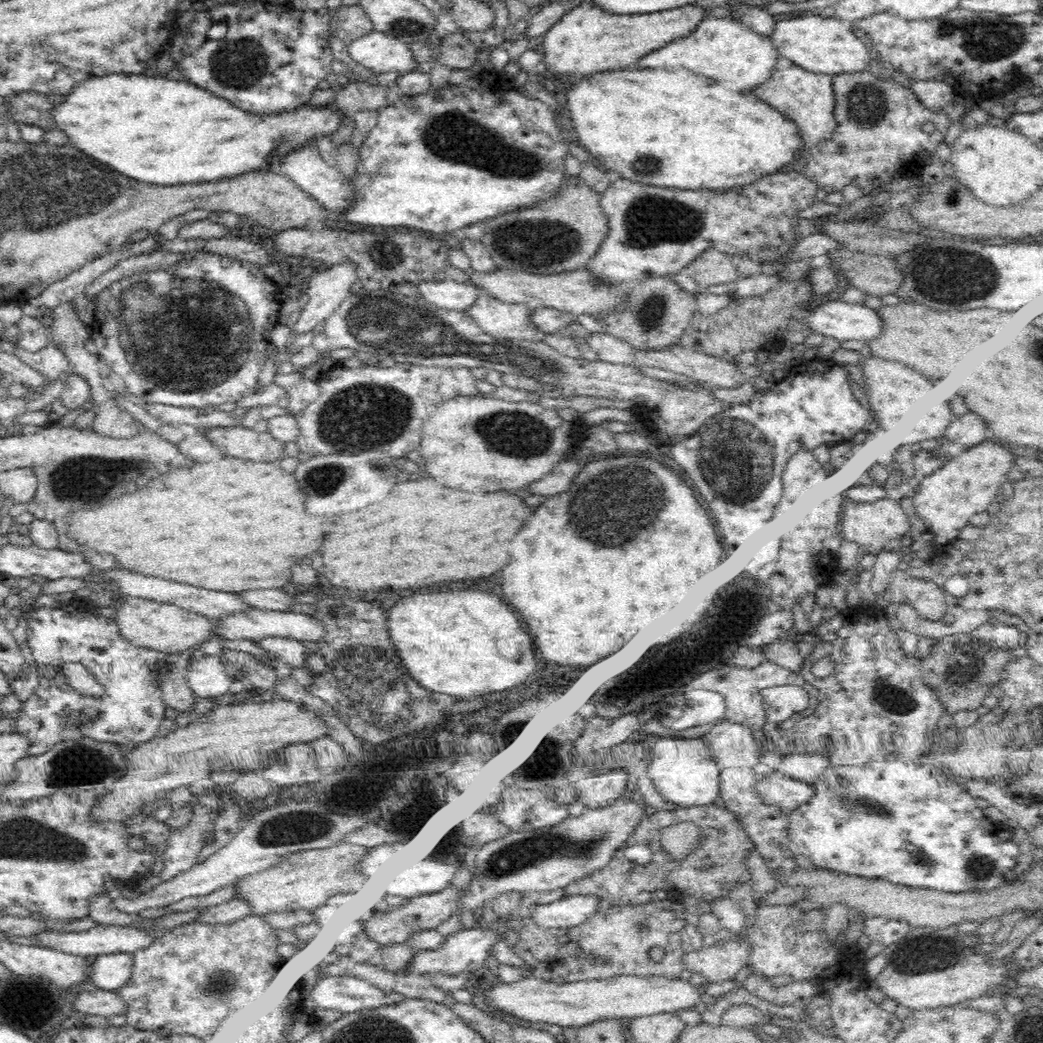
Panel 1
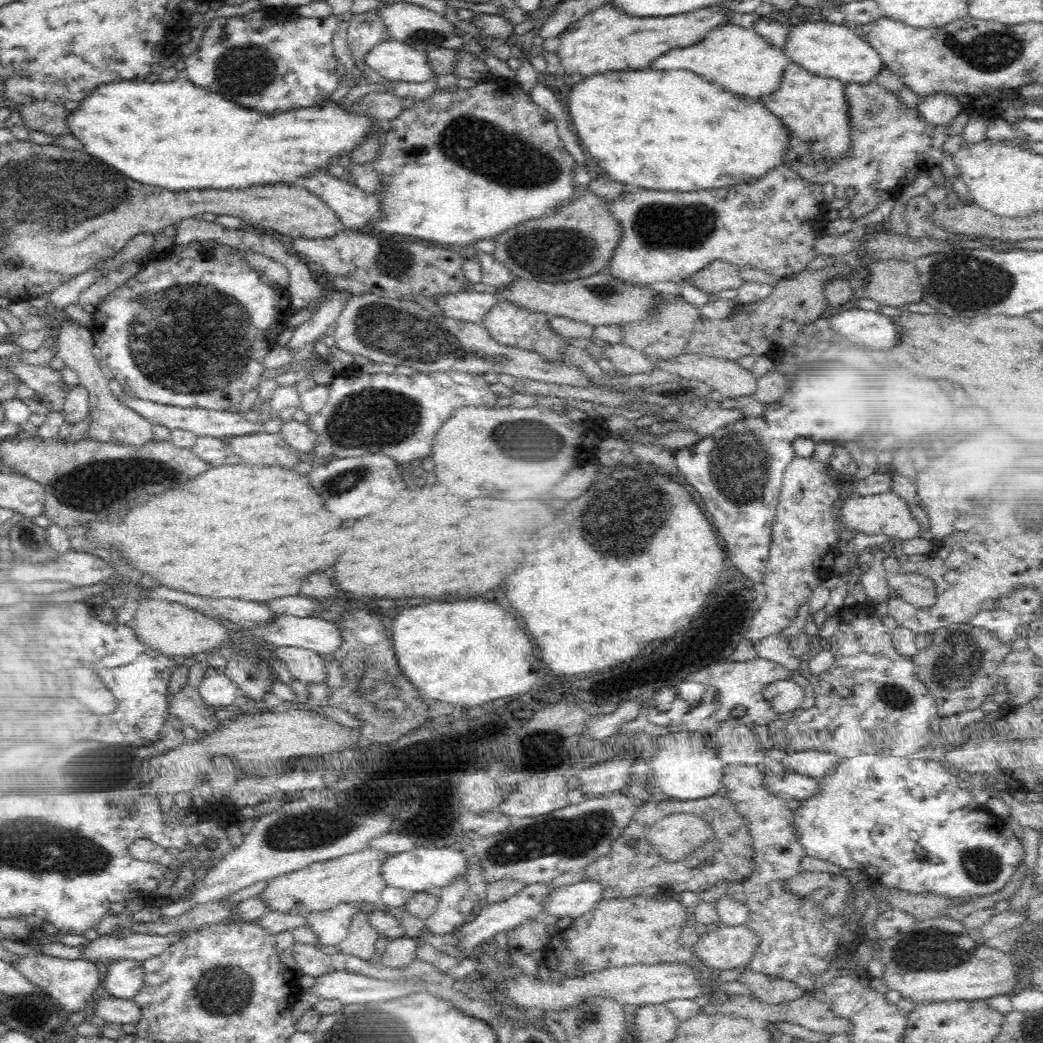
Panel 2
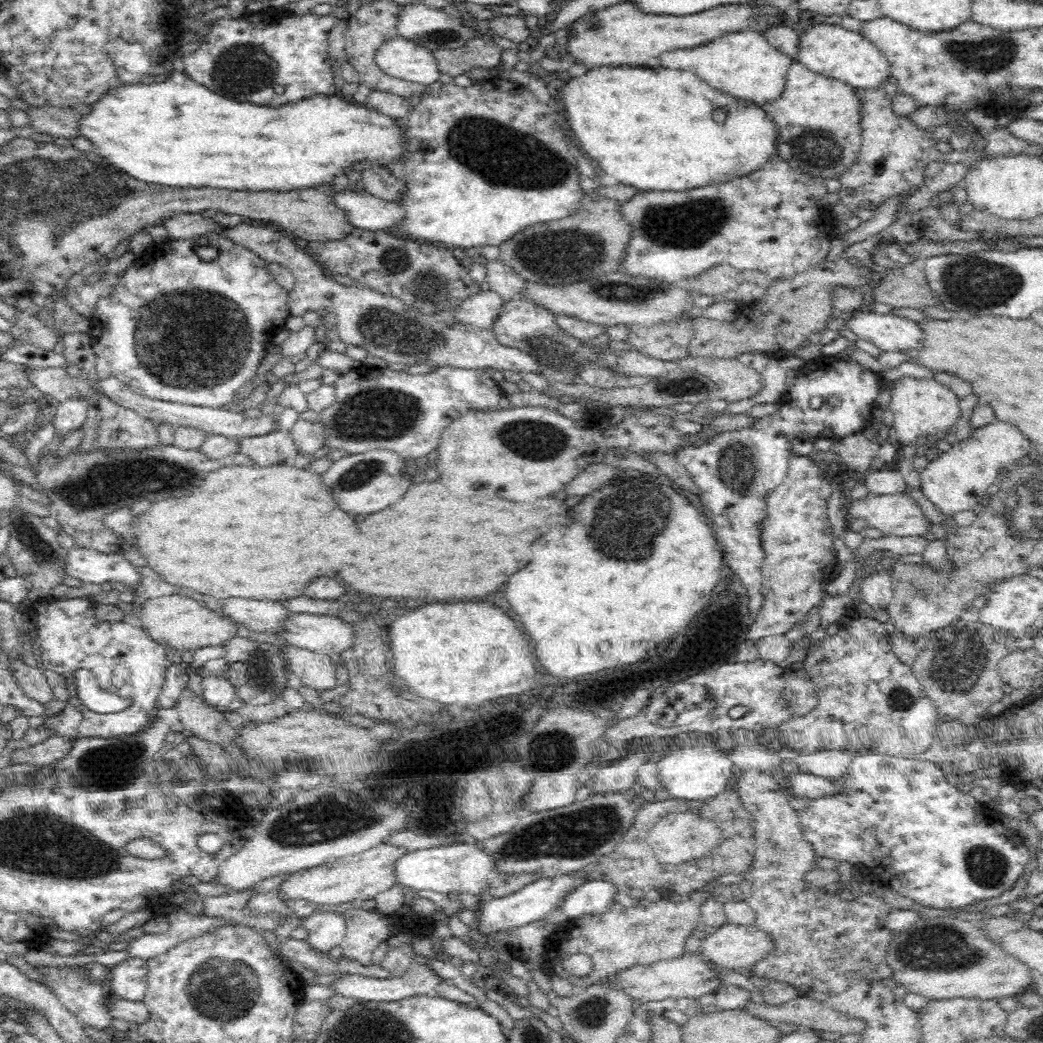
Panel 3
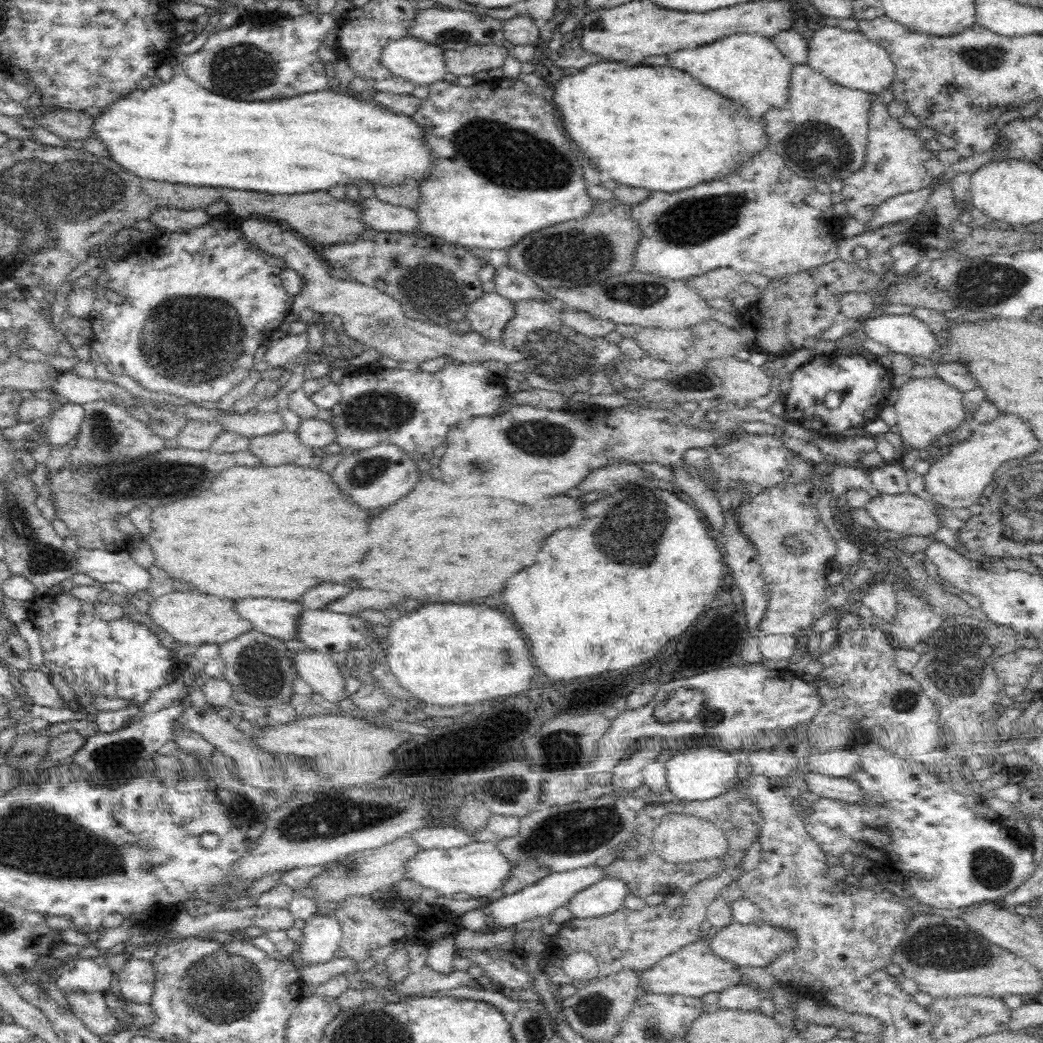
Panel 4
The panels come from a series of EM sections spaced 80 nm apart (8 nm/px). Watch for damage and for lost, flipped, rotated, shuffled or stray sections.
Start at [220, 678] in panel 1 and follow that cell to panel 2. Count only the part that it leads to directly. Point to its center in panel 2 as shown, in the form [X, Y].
[216, 688]

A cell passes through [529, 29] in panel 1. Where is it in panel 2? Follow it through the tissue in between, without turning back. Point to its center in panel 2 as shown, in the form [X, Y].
[569, 12]

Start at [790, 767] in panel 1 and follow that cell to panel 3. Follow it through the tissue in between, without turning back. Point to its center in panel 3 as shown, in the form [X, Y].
[830, 764]

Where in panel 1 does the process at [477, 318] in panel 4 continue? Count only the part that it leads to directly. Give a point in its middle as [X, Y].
[451, 295]

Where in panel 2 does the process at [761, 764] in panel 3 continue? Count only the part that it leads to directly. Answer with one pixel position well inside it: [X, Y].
[735, 743]

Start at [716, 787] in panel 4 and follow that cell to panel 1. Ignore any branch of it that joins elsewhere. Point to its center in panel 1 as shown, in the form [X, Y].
[681, 773]

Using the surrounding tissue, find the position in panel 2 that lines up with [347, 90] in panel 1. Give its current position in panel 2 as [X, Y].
[355, 99]

